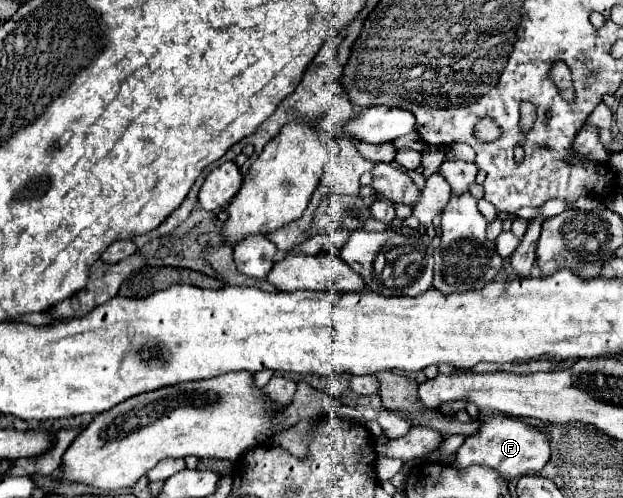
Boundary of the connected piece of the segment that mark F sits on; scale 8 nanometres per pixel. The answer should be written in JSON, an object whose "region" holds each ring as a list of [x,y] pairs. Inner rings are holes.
{"region":[[[480,409],[478,421],[480,421],[478,431],[466,437],[464,445],[456,453],[454,463],[458,467],[468,467],[472,463],[488,465],[500,471],[500,475],[504,475],[504,479],[510,481],[524,473],[540,473],[546,461],[550,459],[550,439],[538,427],[492,409]]]}

